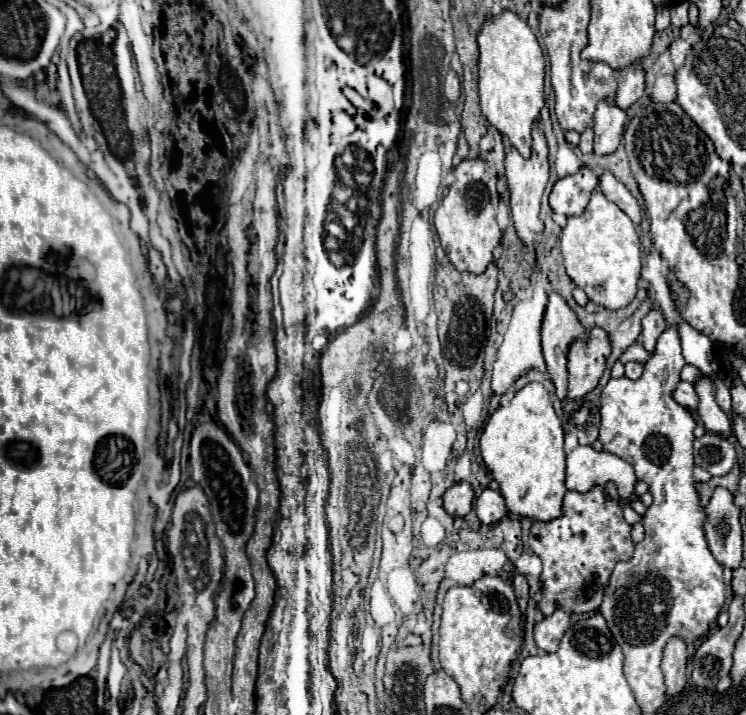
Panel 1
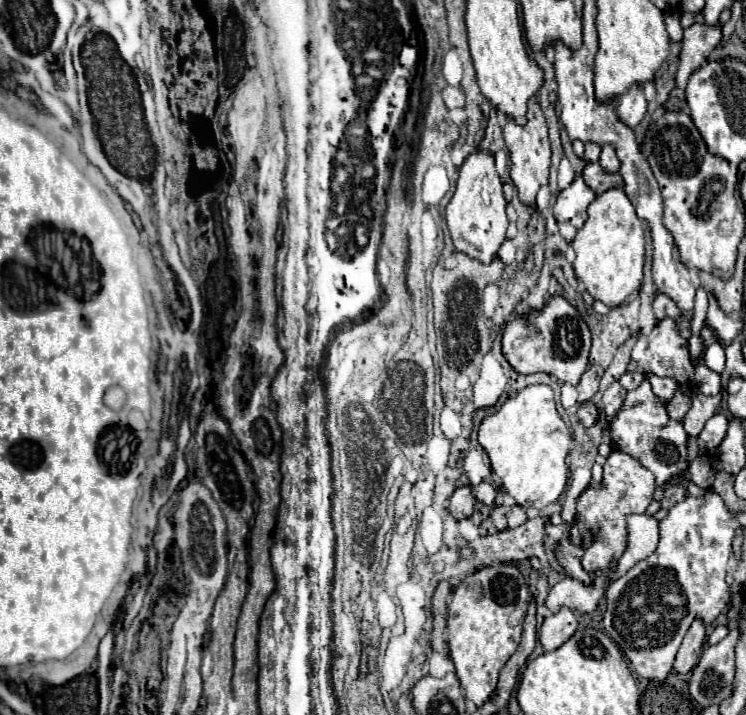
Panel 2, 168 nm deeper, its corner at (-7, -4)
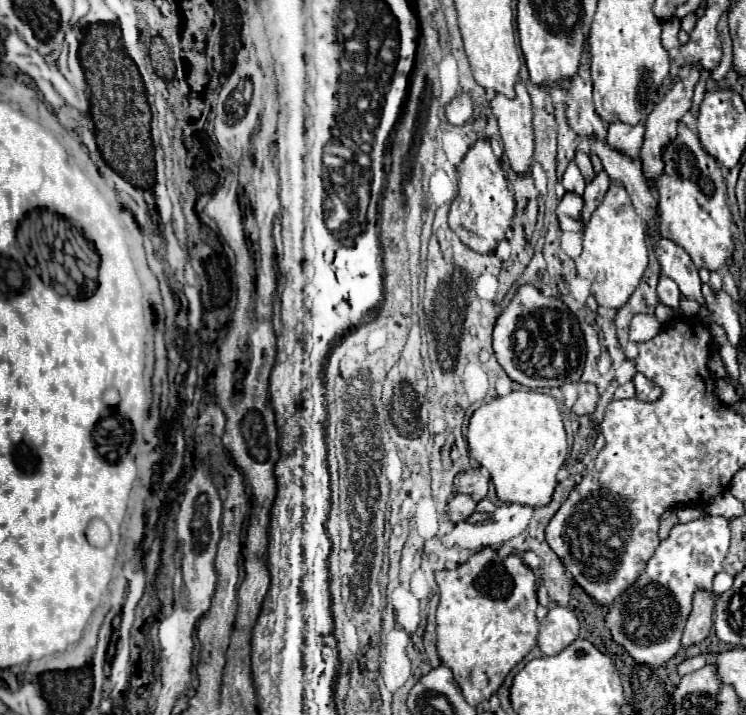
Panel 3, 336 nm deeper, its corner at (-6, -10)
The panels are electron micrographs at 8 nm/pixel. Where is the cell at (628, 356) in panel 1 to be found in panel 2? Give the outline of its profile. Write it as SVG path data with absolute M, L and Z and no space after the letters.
M671 318L663 319L649 335L639 337L637 345L631 351L631 361L635 361L641 371L654 373L660 377L674 378L682 385L693 384L694 367L691 365L689 356L686 341L679 335L679 331L675 327L675 321Z

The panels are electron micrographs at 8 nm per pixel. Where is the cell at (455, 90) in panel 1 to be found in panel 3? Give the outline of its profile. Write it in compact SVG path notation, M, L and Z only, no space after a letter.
M458 95L446 105L446 119L450 125L464 125L472 117L472 99L468 95Z

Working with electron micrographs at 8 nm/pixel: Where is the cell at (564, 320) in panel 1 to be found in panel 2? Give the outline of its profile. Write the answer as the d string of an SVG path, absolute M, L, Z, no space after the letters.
M555 295L529 321L513 321L503 329L503 355L519 373L553 373L561 383L577 385L589 365L591 333L581 313L563 297Z

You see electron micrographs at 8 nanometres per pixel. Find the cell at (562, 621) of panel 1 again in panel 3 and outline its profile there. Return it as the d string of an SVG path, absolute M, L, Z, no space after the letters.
M552 607L542 621L538 647L544 655L558 655L578 637L578 619L566 607Z

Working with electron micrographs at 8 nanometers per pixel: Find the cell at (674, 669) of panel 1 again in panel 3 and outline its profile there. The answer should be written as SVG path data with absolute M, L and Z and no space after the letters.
M698 589L694 593L692 611L688 615L684 633L682 633L682 645L696 645L704 641L712 629L712 611L714 611L716 595L706 589Z

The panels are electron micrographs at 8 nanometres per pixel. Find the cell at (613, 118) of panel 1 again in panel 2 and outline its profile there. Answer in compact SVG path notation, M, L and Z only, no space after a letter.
M601 145L601 159L599 159L599 163L601 163L601 167L603 167L605 171L609 171L609 173L619 171L621 161L619 161L617 151L615 151L613 145Z

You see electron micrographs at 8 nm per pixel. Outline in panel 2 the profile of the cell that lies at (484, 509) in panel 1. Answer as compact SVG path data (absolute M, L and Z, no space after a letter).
M479 483L473 487L473 493L475 493L475 499L487 507L495 507L495 497L497 497L497 489L491 485L491 483Z

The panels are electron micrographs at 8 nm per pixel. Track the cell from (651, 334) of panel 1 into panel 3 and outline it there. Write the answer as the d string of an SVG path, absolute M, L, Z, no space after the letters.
M662 275L660 281L658 281L658 299L660 299L664 305L672 307L678 317L682 317L682 311L678 309L678 297L680 297L678 285L676 285L670 277Z

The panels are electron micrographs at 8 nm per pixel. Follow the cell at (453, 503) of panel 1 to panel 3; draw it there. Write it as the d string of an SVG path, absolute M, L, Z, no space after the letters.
M456 493L448 503L448 517L450 517L452 523L464 521L474 513L474 507L476 507L476 501L470 499L470 495Z

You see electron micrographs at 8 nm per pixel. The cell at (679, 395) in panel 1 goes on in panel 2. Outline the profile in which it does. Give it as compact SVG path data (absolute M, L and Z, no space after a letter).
M647 373L647 379L651 381L651 387L653 387L653 393L661 399L661 401L671 401L673 395L677 393L679 389L679 383L671 377L657 377L653 373Z

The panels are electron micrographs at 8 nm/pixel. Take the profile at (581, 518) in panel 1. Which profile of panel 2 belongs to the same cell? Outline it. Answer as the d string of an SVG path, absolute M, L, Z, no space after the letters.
M575 521L563 523L563 525L565 525L565 529L563 529L563 539L557 541L557 545L553 547L553 551L555 551L555 555L557 555L559 565L561 565L563 571L565 571L565 577L577 579L577 581L581 581L583 585L593 585L597 573L589 573L589 571L585 571L583 565L581 565L581 557L583 557L585 545L573 545L573 541L571 541L573 523L575 523Z

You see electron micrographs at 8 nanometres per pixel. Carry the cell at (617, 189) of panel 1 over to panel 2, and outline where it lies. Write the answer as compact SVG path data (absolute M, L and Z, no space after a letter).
M589 163L583 169L583 177L587 181L587 185L591 185L591 189L595 193L605 193L607 189L623 189L623 177L619 173L607 173L599 163Z

